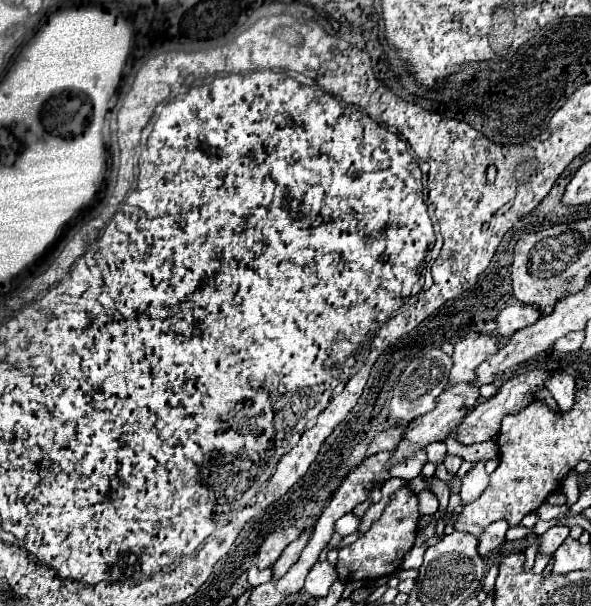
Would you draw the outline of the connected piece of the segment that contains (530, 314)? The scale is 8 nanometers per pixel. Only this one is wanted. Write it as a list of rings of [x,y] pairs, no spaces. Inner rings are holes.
[[[513,304],[501,310],[497,316],[497,334],[503,338],[509,338],[513,332],[535,324],[541,318],[541,310],[537,304]]]

